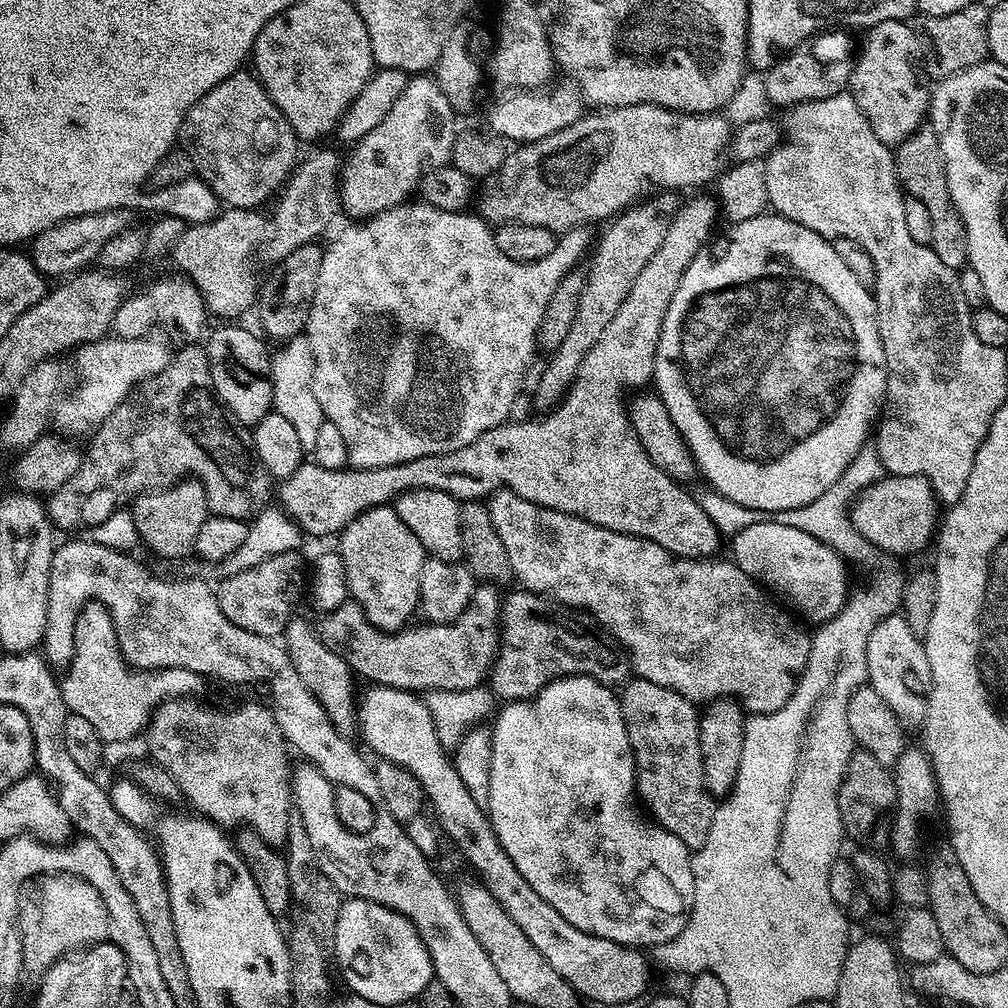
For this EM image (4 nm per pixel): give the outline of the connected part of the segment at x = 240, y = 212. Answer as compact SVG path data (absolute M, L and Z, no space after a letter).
M225 207L212 220L185 227L183 236L170 253L180 267L177 269L196 284L205 308L213 317L240 316L251 304L253 307L257 303L256 244L263 245L266 240L266 216L262 213L254 208Z

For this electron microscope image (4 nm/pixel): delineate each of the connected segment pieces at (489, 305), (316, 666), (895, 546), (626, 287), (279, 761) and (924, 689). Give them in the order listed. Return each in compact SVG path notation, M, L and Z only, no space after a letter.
M405 202L387 208L379 212L377 216L370 216L361 219L353 228L345 230L341 236L336 236L332 240L332 245L324 248L324 257L322 258L322 270L318 270L318 290L314 290L314 302L310 306L310 318L308 319L308 327L306 335L312 353L314 354L314 398L318 398L318 406L322 406L324 411L324 419L334 422L334 426L338 426L338 431L342 434L342 438L346 441L346 450L348 451L347 463L354 468L381 468L382 466L394 466L398 462L410 462L410 458L426 458L426 454L446 454L450 450L458 450L462 446L470 446L470 442L474 442L474 438L478 438L478 434L486 434L486 430L490 430L494 426L505 423L509 419L508 416L512 412L512 407L516 404L516 395L520 392L520 383L524 380L524 375L528 372L528 367L532 364L532 355L536 352L536 335L540 332L540 327L544 324L544 315L548 312L552 300L556 296L558 286L562 282L562 278L566 278L566 274L577 271L580 259L584 255L589 255L590 249L594 244L594 236L592 240L593 229L588 226L572 228L569 232L563 233L557 239L554 250L550 250L550 254L546 254L546 258L538 258L523 264L517 260L511 260L506 254L502 254L502 250L498 250L496 238L493 229L489 227L485 221L481 220L479 215L471 214L467 211L447 212L446 210L438 210L434 206L423 202Z
M299 618L289 620L284 627L282 643L288 651L290 662L294 662L294 670L298 670L298 678L302 678L314 698L322 702L322 710L326 710L332 724L339 732L351 733L351 728L355 729L358 724L358 687L351 666L323 644L319 631L313 625L311 628Z
M888 474L858 493L852 501L850 515L852 524L869 544L892 556L908 556L933 543L938 528L936 508L938 501L931 480Z
M660 190L648 198L653 200L645 199L625 208L607 225L609 228L605 230L604 237L601 240L599 237L591 257L592 269L587 269L582 294L574 300L576 313L573 314L556 353L549 358L544 373L536 380L536 404L544 408L540 410L551 410L563 400L578 374L578 366L582 366L582 358L594 350L594 342L598 342L614 314L618 314L622 302L626 302L626 294L630 294L638 274L642 274L646 262L654 258L658 246L662 246L662 238L666 238L666 230L682 203L681 197L676 196L679 195L675 191Z
M166 700L156 708L146 729L148 752L152 755L149 757L174 778L179 793L196 807L193 809L199 815L225 830L236 830L241 826L252 828L272 848L283 849L290 827L290 811L294 808L288 764L290 749L271 707L264 703L215 708L212 704L203 704L202 700Z
M903 615L882 618L882 622L870 630L870 638L866 642L866 666L867 683L881 696L882 702L894 710L905 729L919 729L926 718L928 695L932 689L930 658L926 658L923 639L910 630Z

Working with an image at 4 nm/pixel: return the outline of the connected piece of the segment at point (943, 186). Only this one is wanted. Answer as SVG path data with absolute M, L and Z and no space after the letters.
M922 126L910 138L895 145L894 159L896 165L896 179L905 193L918 202L924 203L926 211L930 214L933 234L930 238L930 247L938 259L946 266L961 269L968 262L968 243L966 230L954 202L950 198L950 186L946 182L946 166L942 158L942 150L938 142L938 134L931 126Z

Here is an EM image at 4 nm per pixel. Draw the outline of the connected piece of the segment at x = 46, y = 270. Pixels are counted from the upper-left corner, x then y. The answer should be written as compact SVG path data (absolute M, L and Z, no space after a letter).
M118 206L114 210L102 210L94 214L62 220L47 228L42 234L35 236L31 241L30 255L34 266L46 278L71 277L73 274L87 269L91 265L88 263L91 260L93 263L99 257L102 246L106 246L106 242L110 242L110 238L114 238L114 234L122 234L122 230L133 227L132 218L134 218L132 210Z

